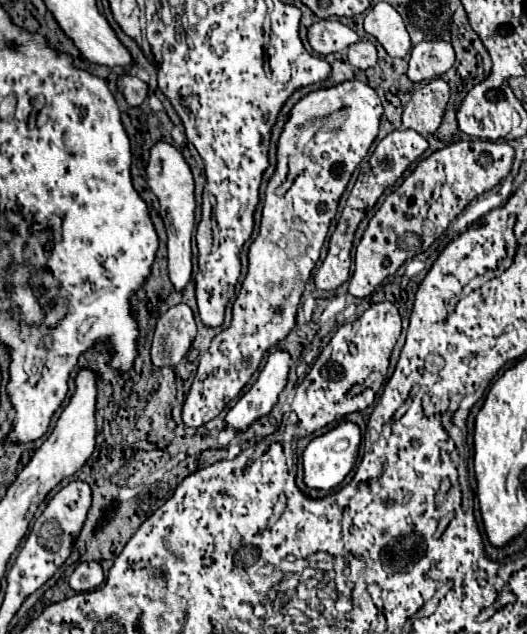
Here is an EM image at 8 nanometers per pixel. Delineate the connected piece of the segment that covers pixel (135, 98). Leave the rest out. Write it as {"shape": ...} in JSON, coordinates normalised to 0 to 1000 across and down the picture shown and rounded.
{"shape":[[[256,117],[230,120],[226,123],[226,139],[233,142],[233,151],[249,167],[264,167],[279,151],[279,132],[268,129]]]}

